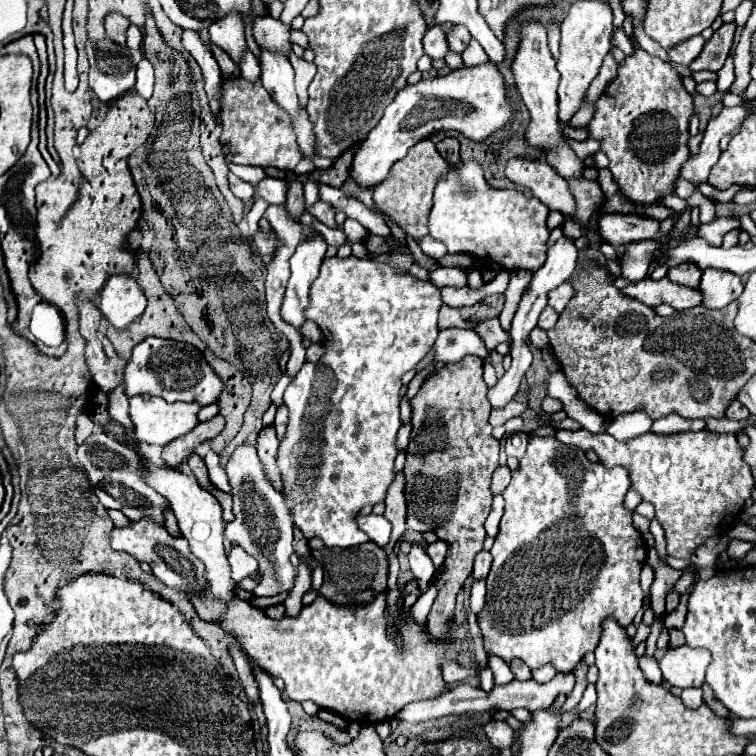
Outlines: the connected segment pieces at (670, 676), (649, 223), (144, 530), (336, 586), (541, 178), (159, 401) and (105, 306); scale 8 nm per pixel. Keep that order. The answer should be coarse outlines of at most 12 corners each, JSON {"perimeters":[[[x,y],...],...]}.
{"perimeters":[[[667,649],[663,677],[681,689],[701,687],[707,649]],[[611,213],[599,235],[615,249],[657,237],[659,221]],[[151,521],[115,527],[111,547],[181,593],[207,587],[187,539]],[[367,541],[323,547],[319,593],[337,605],[387,589],[389,555]],[[509,159],[505,177],[549,209],[575,211],[567,181],[545,161]],[[163,397],[129,399],[139,443],[161,445],[187,435],[199,403]],[[133,275],[109,277],[101,313],[123,329],[145,311],[147,297]]]}

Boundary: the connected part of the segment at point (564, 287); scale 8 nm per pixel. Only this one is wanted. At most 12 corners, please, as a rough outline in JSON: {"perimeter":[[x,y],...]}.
{"perimeter":[[570,282],[548,294],[548,305],[561,314],[574,293]]}

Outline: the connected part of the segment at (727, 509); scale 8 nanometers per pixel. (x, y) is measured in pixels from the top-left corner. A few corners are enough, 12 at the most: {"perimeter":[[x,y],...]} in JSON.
{"perimeter":[[557,429],[627,467],[667,553],[727,533],[755,487],[735,433],[617,441]]}

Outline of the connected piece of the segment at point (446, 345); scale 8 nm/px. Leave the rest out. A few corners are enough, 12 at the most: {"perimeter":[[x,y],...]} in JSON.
{"perimeter":[[445,329],[435,341],[435,361],[489,355],[473,329]]}

